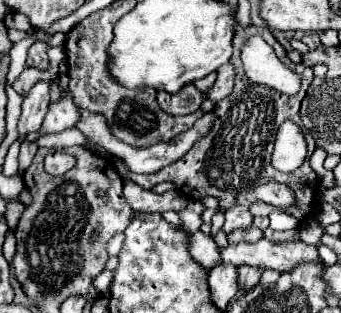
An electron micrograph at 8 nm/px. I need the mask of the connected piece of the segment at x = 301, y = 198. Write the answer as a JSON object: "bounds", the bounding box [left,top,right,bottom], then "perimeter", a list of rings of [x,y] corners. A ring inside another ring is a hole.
{"bounds":[113,20,319,218],"perimeter":[[[235,20],[235,36],[233,36],[233,56],[231,56],[229,62],[235,64],[235,74],[237,74],[235,90],[225,100],[217,102],[217,108],[215,108],[217,120],[215,120],[211,132],[207,136],[203,136],[195,144],[195,148],[191,148],[191,152],[187,152],[181,160],[177,160],[175,164],[169,164],[167,168],[161,168],[159,172],[155,172],[151,176],[139,176],[139,174],[131,172],[127,168],[127,164],[123,164],[121,158],[113,158],[115,164],[117,164],[117,170],[123,178],[131,178],[133,182],[137,182],[139,186],[143,186],[147,190],[151,190],[159,182],[173,182],[177,186],[177,190],[185,196],[189,196],[191,192],[199,192],[201,196],[215,196],[223,210],[227,210],[235,204],[235,198],[241,190],[261,186],[261,184],[267,184],[267,182],[283,182],[295,192],[293,216],[305,218],[307,214],[313,212],[313,204],[317,200],[317,192],[319,192],[317,174],[313,172],[309,162],[303,162],[301,168],[297,168],[297,172],[289,172],[289,174],[279,172],[277,168],[271,166],[271,148],[273,148],[275,134],[277,134],[279,126],[283,124],[283,120],[293,120],[295,124],[301,124],[299,104],[305,98],[305,92],[307,92],[307,88],[313,80],[313,68],[295,66],[287,58],[285,48],[273,38],[273,34],[269,30],[257,28],[253,24],[243,28],[237,20]],[[255,34],[263,36],[267,40],[267,44],[275,48],[275,52],[277,52],[277,56],[281,58],[283,64],[287,64],[289,68],[293,68],[301,74],[303,84],[301,84],[301,90],[293,98],[263,98],[263,96],[253,92],[253,84],[247,80],[247,76],[243,74],[243,70],[239,66],[239,46],[243,46],[243,42],[249,36],[255,36]],[[253,106],[257,106],[257,108],[253,108]],[[295,208],[297,208],[297,212],[295,212]]]}

